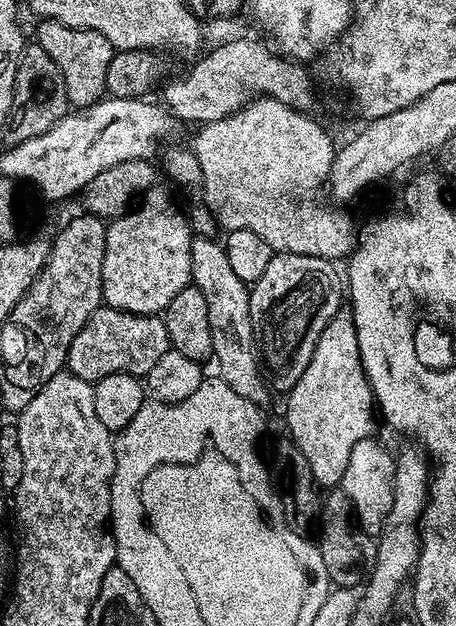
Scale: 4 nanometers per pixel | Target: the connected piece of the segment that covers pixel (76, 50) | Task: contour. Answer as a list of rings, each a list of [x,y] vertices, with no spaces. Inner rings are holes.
[[[57,20],[39,21],[35,43],[40,44],[46,54],[57,63],[62,78],[65,79],[69,105],[76,110],[87,110],[105,95],[106,72],[114,53],[113,46],[98,34],[98,30],[71,28]]]

